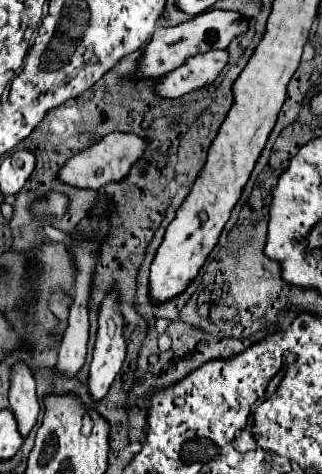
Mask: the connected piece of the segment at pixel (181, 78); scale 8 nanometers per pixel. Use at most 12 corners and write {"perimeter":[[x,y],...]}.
{"perimeter":[[227,50],[197,54],[165,74],[155,90],[179,98],[215,82]]}

